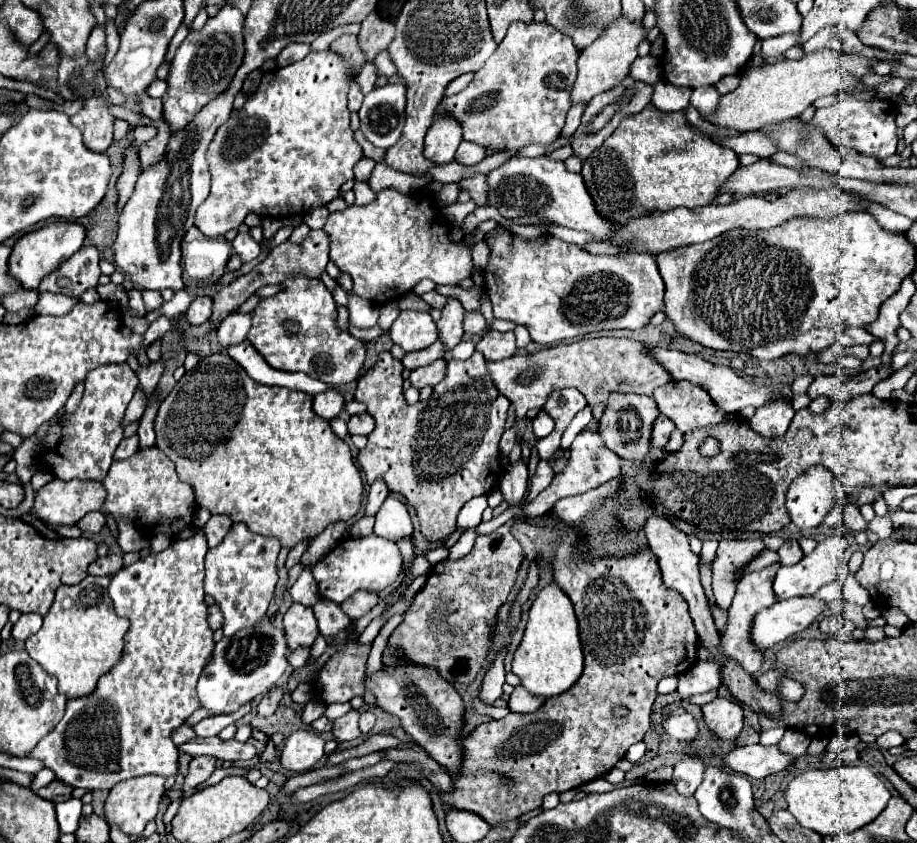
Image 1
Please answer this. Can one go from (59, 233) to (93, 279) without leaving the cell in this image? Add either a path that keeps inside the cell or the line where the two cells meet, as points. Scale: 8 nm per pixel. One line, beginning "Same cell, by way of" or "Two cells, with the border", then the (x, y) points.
Two cells, with the border (38, 290), (41, 281), (47, 275), (57, 271), (67, 259), (70, 259), (86, 244)

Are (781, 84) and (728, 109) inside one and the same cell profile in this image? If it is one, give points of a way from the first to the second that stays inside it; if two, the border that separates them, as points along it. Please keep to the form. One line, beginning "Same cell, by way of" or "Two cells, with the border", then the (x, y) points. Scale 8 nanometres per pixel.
Same cell, by way of (749, 112)

